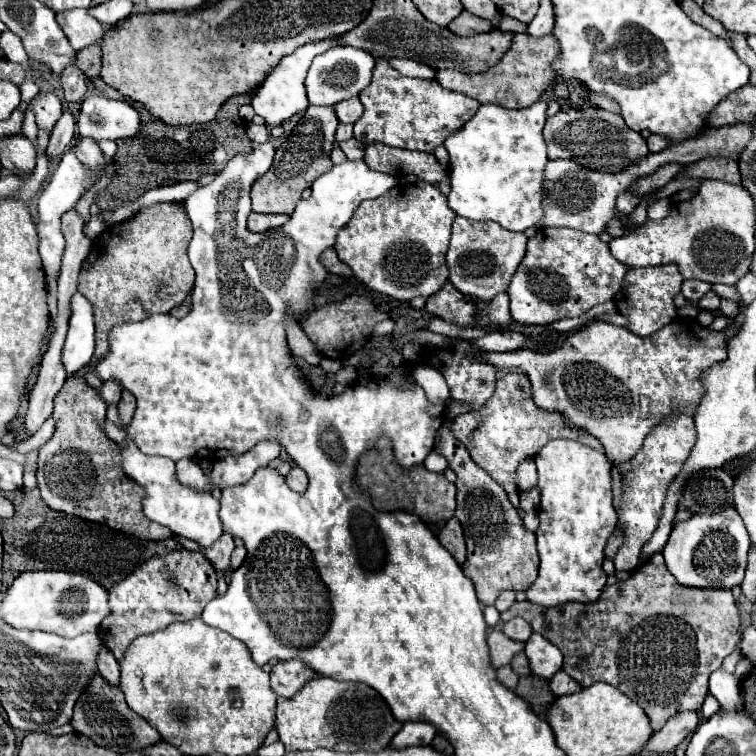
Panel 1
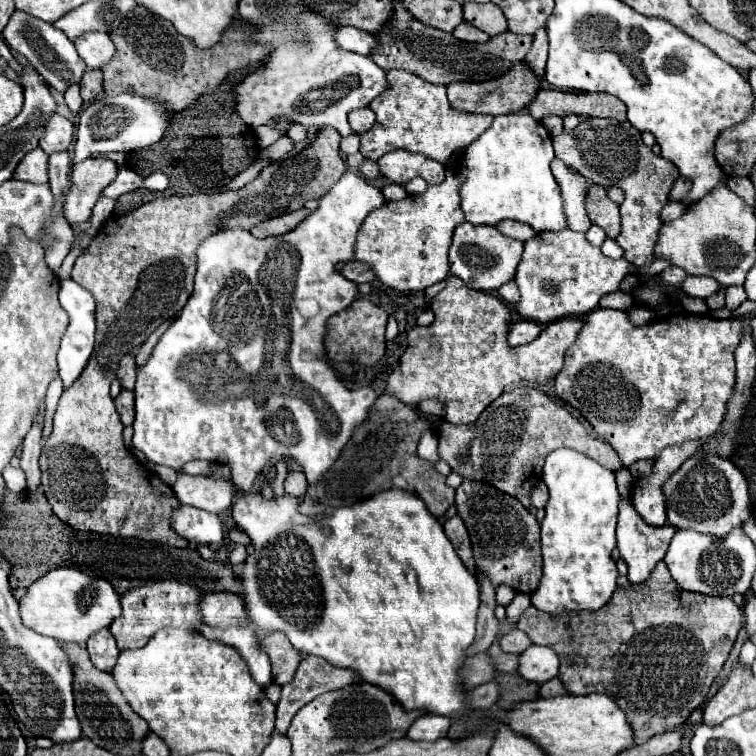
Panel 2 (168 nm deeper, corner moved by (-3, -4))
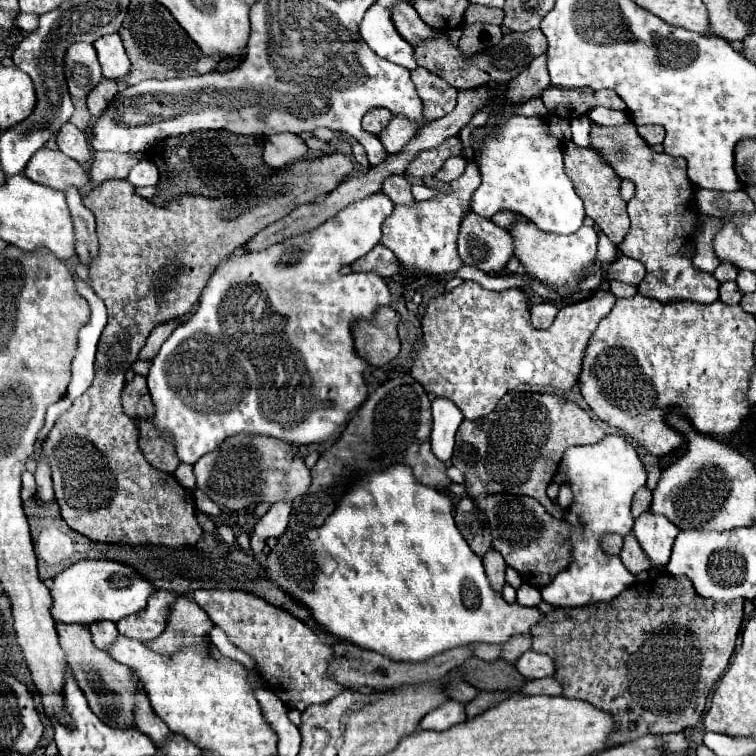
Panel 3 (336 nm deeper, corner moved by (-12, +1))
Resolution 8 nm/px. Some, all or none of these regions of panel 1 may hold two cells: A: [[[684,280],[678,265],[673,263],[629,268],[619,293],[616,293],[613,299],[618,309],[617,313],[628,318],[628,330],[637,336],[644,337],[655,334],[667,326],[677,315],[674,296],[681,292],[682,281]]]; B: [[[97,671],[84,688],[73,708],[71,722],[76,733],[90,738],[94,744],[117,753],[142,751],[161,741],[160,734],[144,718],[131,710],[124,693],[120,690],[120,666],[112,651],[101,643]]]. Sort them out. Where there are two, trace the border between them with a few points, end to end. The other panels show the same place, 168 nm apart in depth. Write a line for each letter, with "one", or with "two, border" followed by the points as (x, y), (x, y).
A: one
B: two, border (97, 670), (109, 683), (118, 686)

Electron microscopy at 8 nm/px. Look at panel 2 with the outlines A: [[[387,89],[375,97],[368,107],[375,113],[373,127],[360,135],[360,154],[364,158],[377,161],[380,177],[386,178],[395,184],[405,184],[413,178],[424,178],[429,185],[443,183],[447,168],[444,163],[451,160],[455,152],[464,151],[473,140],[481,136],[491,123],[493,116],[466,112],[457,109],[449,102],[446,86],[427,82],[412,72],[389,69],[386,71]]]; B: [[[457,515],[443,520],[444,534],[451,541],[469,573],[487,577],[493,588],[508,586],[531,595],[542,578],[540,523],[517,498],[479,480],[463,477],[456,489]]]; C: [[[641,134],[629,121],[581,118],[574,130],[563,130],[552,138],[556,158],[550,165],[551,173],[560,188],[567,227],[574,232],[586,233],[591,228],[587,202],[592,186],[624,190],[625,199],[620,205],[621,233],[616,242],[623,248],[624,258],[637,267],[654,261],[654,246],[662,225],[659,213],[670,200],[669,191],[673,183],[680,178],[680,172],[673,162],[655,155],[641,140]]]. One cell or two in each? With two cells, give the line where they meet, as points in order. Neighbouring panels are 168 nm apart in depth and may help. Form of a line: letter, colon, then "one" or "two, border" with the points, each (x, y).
A: two, border (378, 161), (387, 151), (401, 148), (426, 155), (443, 164)
B: two, border (457, 514), (463, 522), (470, 541), (475, 572)
C: two, border (556, 158), (590, 179), (595, 185)

